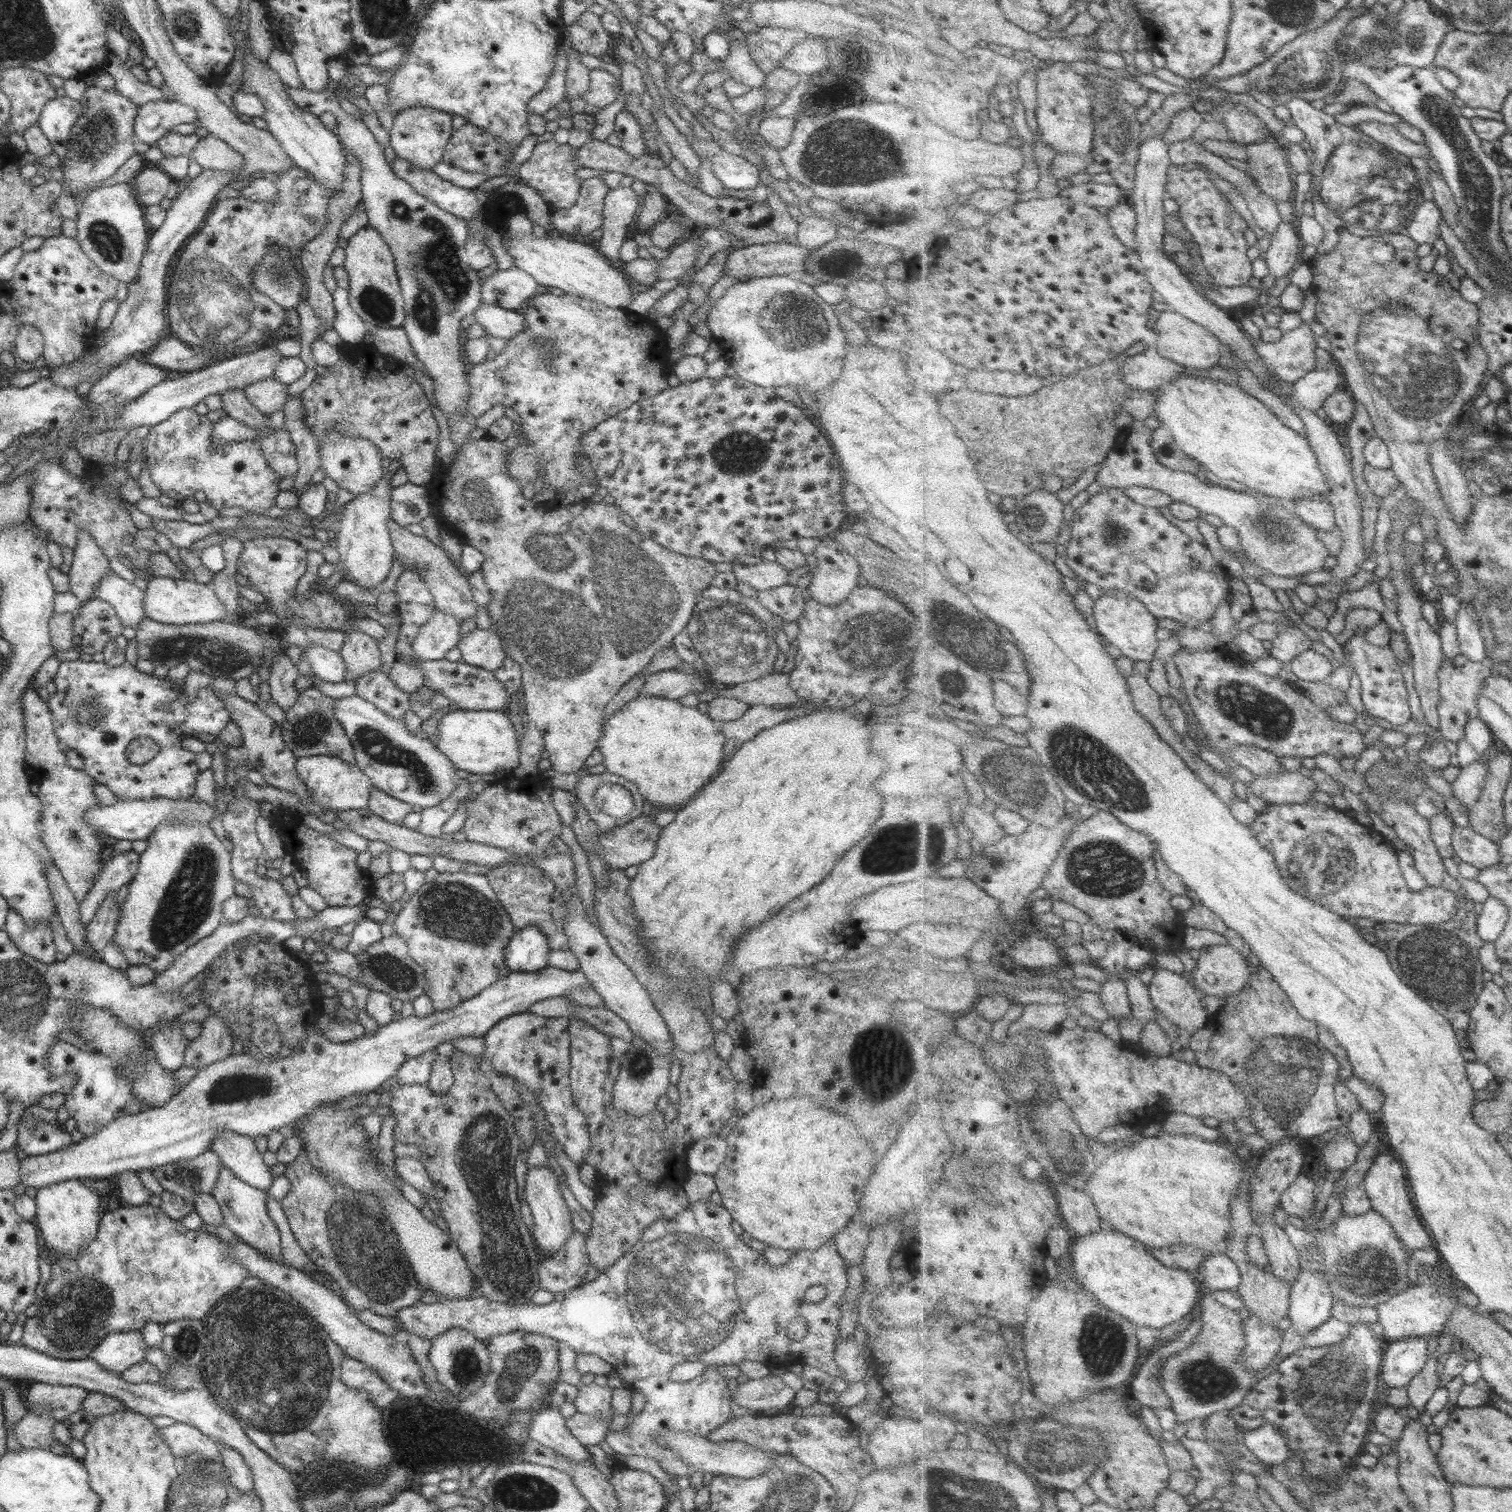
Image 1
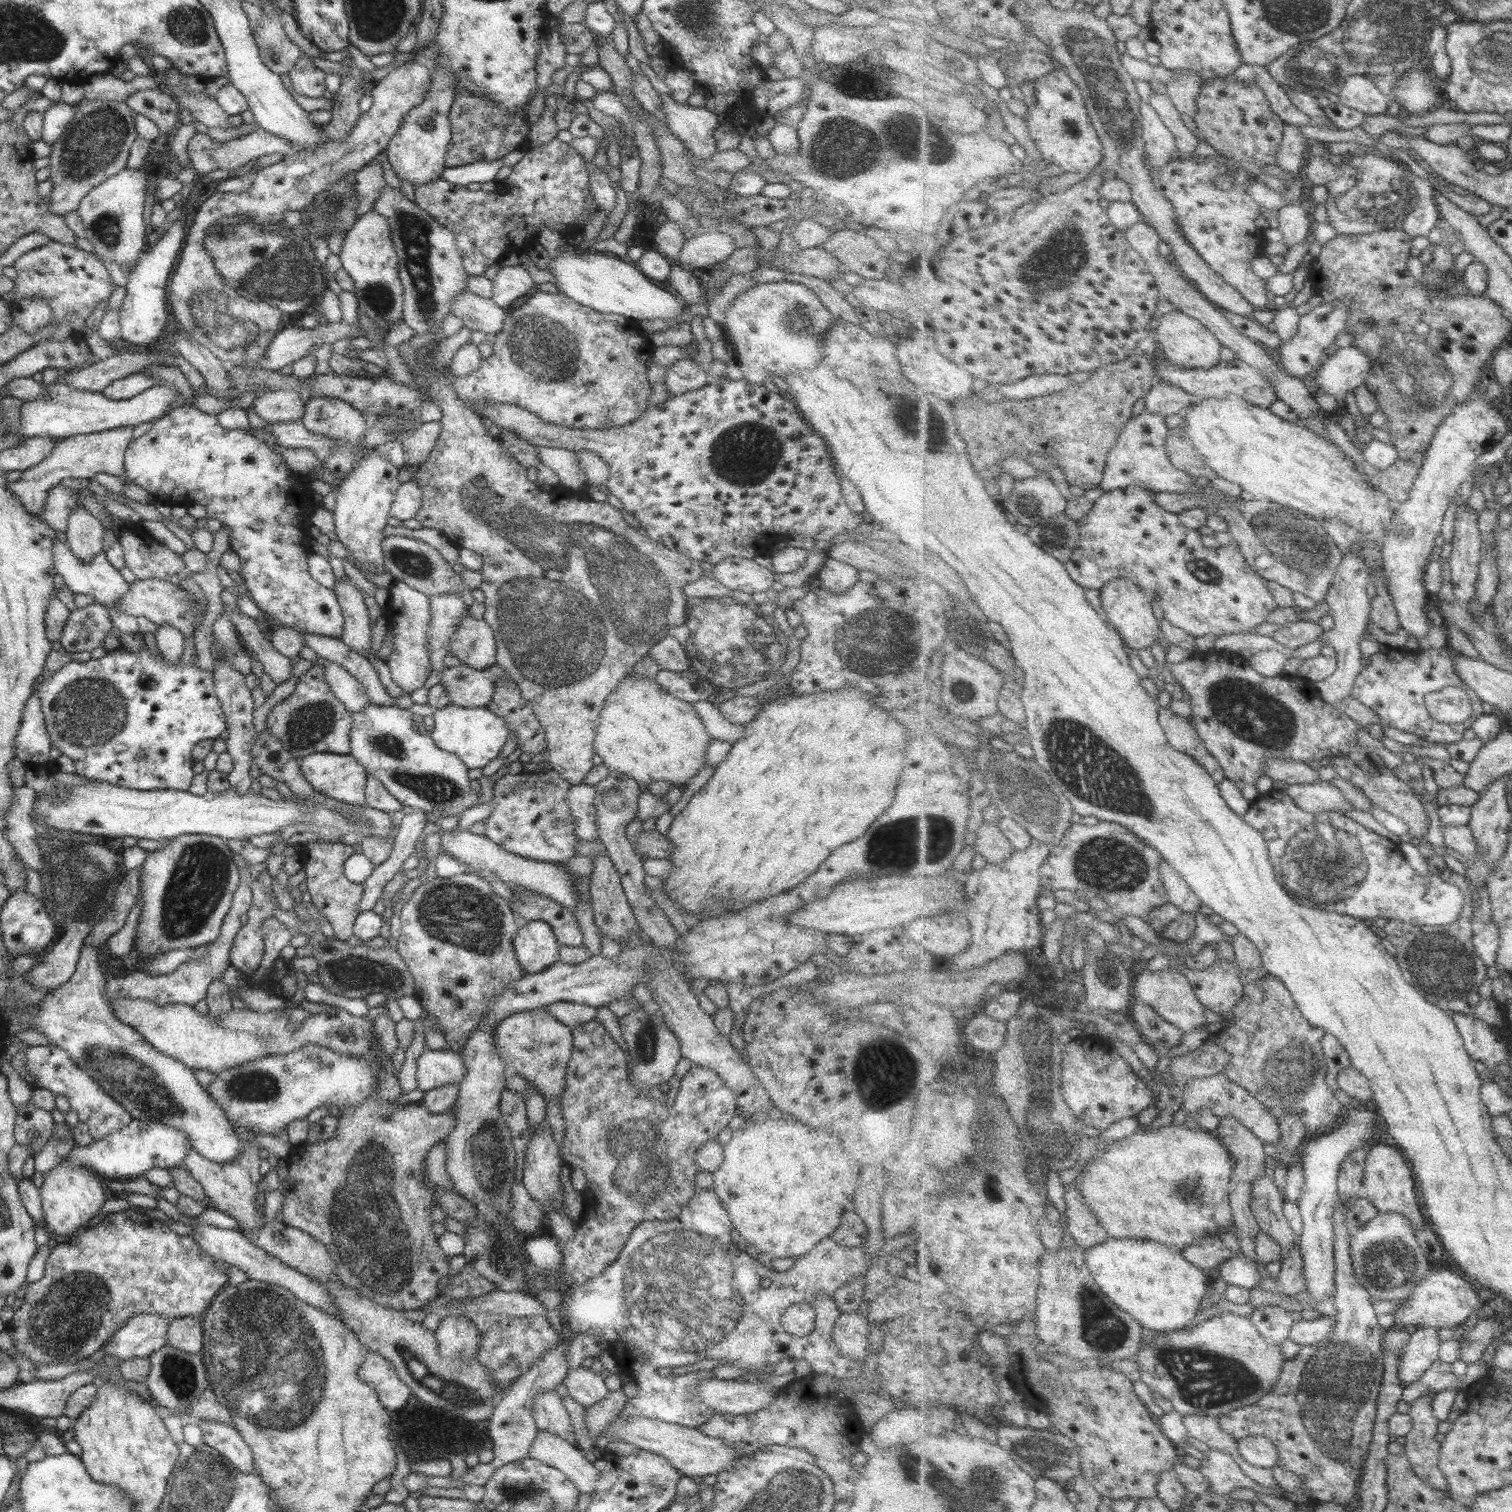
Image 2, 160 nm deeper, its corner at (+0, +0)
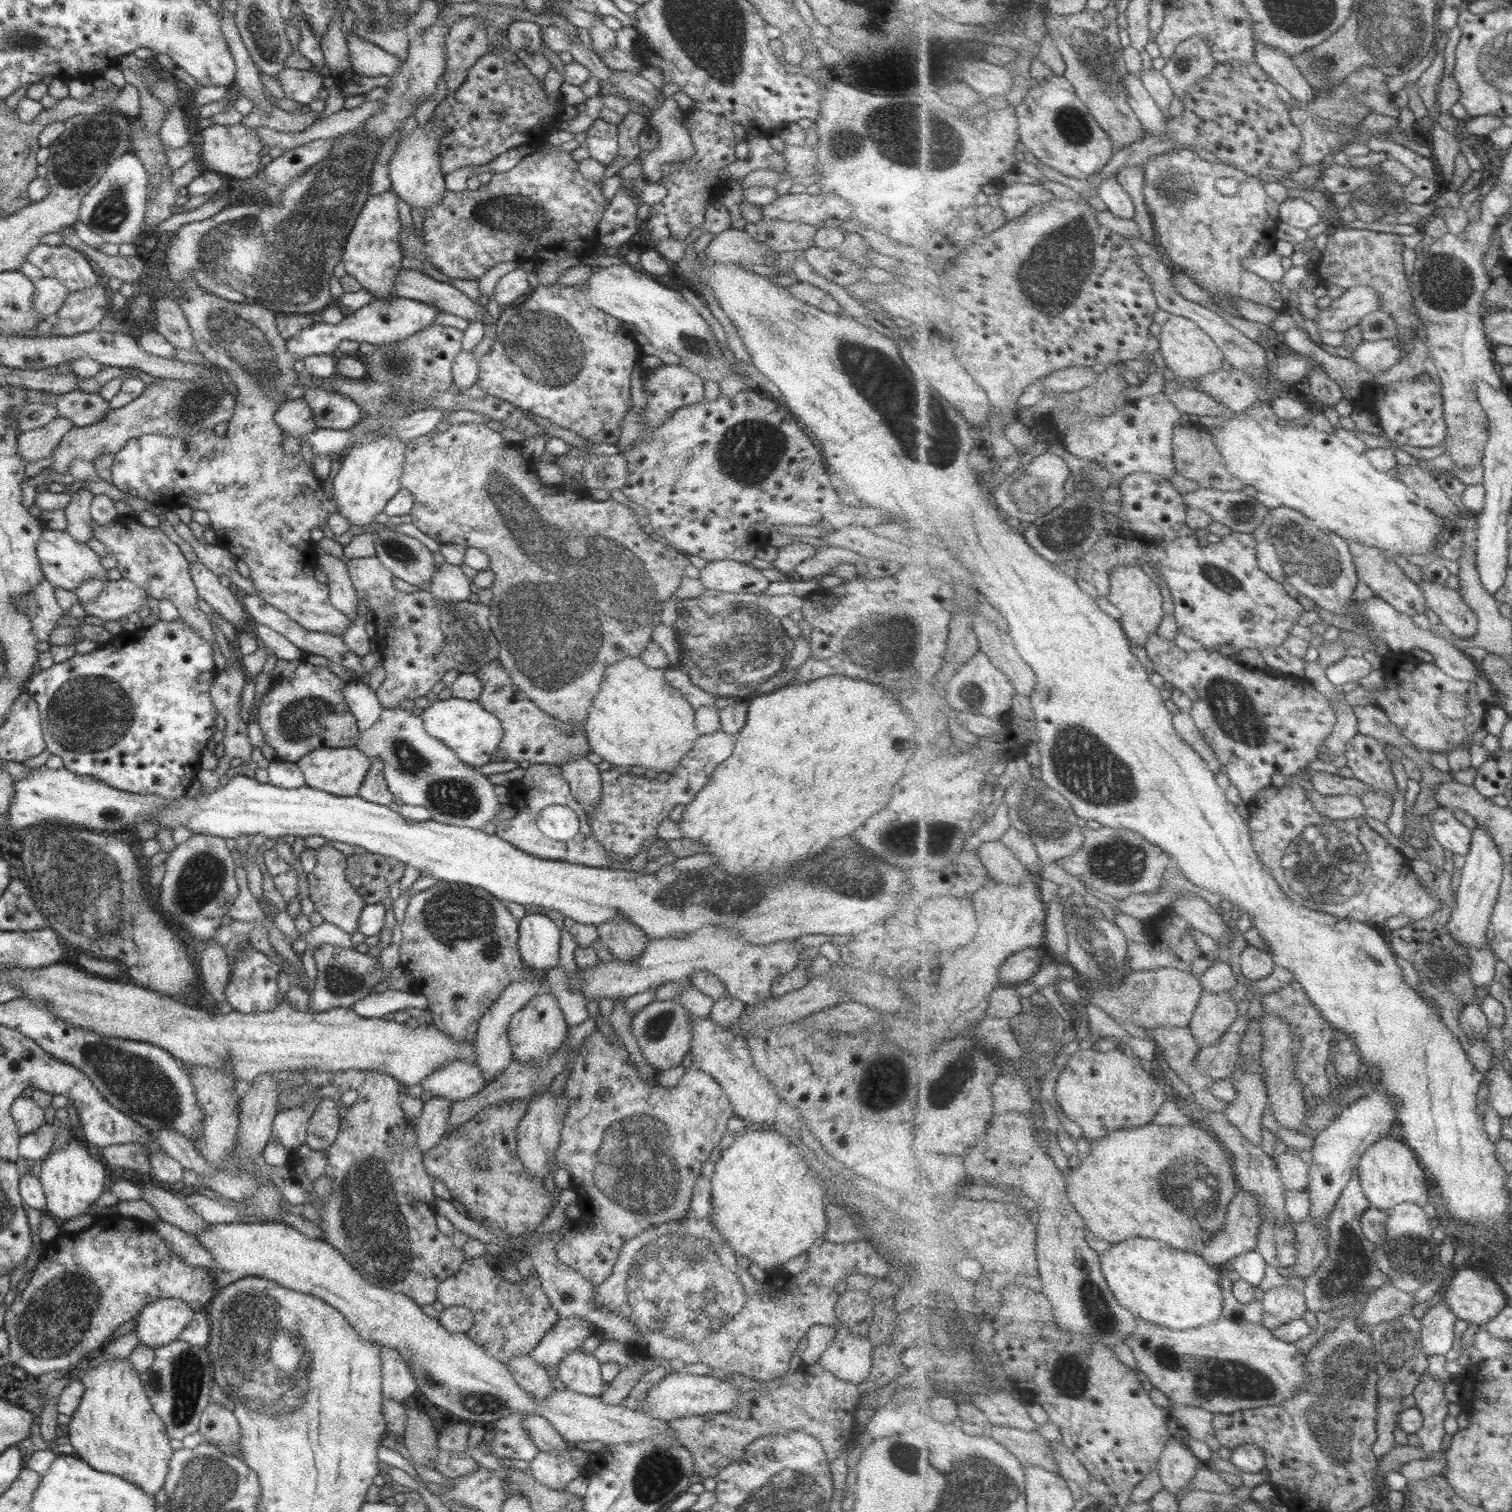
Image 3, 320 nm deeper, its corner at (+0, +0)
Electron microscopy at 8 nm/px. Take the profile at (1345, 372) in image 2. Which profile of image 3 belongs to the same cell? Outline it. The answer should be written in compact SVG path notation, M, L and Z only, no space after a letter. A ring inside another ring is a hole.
M1384 338L1377 341L1363 341L1356 347L1351 359L1354 359L1363 371L1370 371L1374 376L1378 376L1380 372L1394 368L1394 365L1398 364L1403 356L1405 356L1405 348L1398 339Z

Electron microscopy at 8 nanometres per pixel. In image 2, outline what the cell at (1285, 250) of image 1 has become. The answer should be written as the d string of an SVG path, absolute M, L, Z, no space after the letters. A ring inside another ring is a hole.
M1300 202L1293 205L1287 204L1279 214L1279 230L1283 235L1283 244L1288 249L1310 239L1310 232L1313 231L1314 225L1310 218L1311 214L1300 205Z

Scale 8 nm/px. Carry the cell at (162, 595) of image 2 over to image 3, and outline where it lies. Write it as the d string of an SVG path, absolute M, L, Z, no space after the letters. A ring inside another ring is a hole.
M121 579L108 580L102 592L93 601L80 605L87 615L98 616L103 621L118 621L122 616L138 612L143 604L148 605L147 594L130 580Z

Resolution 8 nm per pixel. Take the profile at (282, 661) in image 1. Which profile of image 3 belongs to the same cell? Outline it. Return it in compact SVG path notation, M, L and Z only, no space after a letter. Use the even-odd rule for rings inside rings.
M199 561L192 562L189 566L190 575L196 585L199 597L234 627L238 626L238 628L250 632L248 622L250 623L251 618L243 609L234 592L221 584L219 577L214 572L210 572L204 564L200 564Z

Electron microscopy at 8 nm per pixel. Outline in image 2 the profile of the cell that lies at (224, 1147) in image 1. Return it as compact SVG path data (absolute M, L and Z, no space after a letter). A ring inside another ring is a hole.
M100 945L83 946L80 950L77 970L70 981L62 984L58 989L52 989L52 992L41 1000L37 1011L34 1013L33 1010L33 1015L10 1011L9 1019L18 1024L29 1024L29 1028L38 1030L46 1036L50 1041L49 1045L68 1053L70 1059L93 1078L108 1096L114 1098L133 1120L157 1120L162 1124L169 1124L183 1132L191 1147L206 1157L206 1160L218 1164L234 1161L235 1156L238 1156L241 1140L234 1133L226 1113L214 1102L210 1093L198 1083L194 1077L194 1070L159 1052L140 1032L115 1017L105 990L106 974L98 960L102 949Z

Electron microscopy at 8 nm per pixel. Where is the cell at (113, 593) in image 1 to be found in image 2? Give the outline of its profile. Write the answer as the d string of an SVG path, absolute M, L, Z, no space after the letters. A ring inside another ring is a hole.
M59 541L53 544L52 560L54 560L54 573L62 576L62 580L75 595L89 594L94 595L98 604L103 604L106 608L113 608L117 600L128 590L130 584L127 584L120 575L119 570L112 567L108 562L106 554L100 552L94 555L94 560L82 562L72 552L71 546L67 541Z

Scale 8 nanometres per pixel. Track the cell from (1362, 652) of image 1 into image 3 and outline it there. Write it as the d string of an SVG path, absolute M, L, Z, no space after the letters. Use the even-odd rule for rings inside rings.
M1398 656L1398 658L1392 658L1390 664L1396 664L1396 666L1388 666L1386 661L1386 666L1384 667L1385 680L1386 680L1386 691L1376 691L1372 693L1367 689L1364 689L1359 685L1355 690L1347 693L1347 701L1356 706L1366 706L1370 703L1377 704L1382 707L1382 710L1390 716L1390 719L1398 725L1404 734L1412 740L1412 742L1417 746L1422 752L1430 753L1435 757L1435 761L1442 761L1444 757L1447 756L1455 747L1464 744L1468 740L1470 734L1474 732L1480 732L1485 726L1485 719L1491 704L1482 700L1480 692L1478 692L1478 686L1476 683L1470 681L1463 681L1457 678L1452 678L1452 675L1448 674L1445 670L1442 670L1441 666L1438 666L1435 662L1424 662L1416 657L1418 662L1410 662L1410 658L1414 660L1414 656ZM1444 692L1457 692L1458 694L1463 694L1468 701L1468 708L1470 708L1470 716L1464 720L1450 720L1446 718L1441 712L1439 707L1439 702L1441 701L1441 696Z

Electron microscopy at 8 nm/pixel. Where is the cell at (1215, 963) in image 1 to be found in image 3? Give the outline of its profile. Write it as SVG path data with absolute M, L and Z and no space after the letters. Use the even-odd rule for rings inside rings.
M1230 990L1204 994L1191 1024L1194 1036L1203 1047L1214 1046L1238 1020L1241 1012Z

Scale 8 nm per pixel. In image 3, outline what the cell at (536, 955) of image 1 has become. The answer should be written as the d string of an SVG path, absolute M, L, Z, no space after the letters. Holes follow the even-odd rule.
M530 914L519 922L518 948L523 964L534 971L558 968L562 927L552 914Z

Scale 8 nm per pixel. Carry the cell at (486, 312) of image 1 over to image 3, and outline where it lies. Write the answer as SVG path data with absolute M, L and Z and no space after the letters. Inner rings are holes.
M402 269L397 272L393 294L400 298L435 304L441 312L461 316L467 319L469 324L476 319L482 321L483 312L486 309L480 303L475 304L475 300L470 299L450 283L436 281L414 269Z

